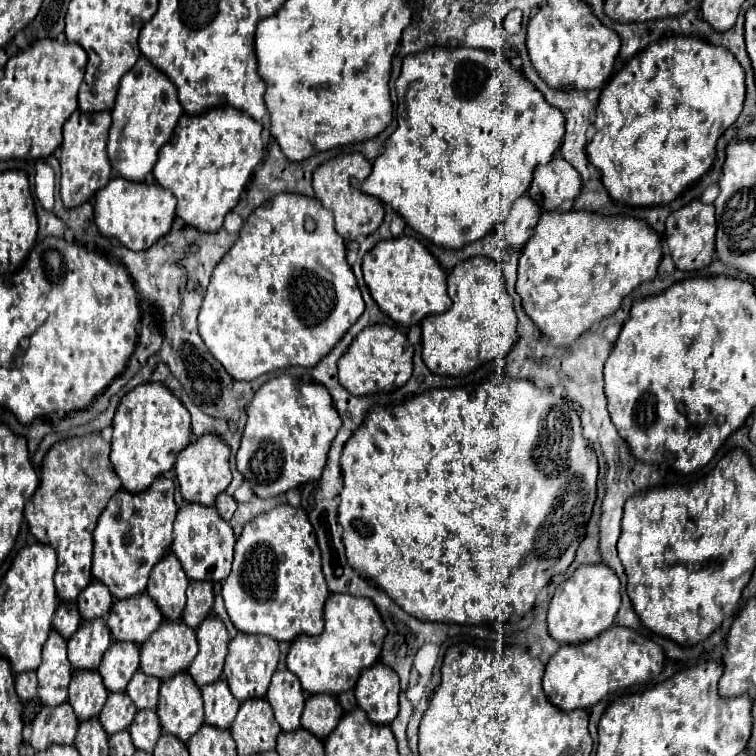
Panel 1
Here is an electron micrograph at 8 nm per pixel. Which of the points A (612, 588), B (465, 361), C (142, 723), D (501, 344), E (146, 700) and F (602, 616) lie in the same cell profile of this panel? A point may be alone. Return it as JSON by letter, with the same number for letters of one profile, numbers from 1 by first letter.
{"A":1,"B":2,"C":3,"D":2,"E":4,"F":1}

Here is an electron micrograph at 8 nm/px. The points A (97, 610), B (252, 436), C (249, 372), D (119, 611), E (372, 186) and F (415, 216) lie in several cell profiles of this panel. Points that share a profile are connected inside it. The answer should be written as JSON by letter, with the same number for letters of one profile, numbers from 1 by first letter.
{"A":1,"B":2,"C":3,"D":4,"E":5,"F":5}

